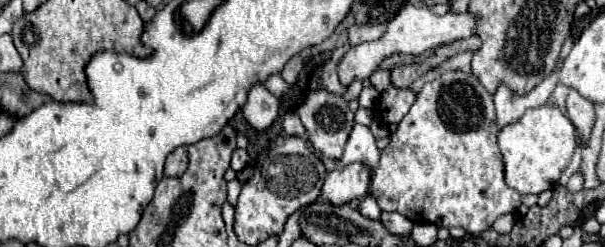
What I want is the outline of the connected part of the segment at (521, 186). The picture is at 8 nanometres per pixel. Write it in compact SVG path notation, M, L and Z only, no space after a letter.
M539 106L529 108L517 122L499 128L497 144L503 158L505 184L519 194L541 194L557 184L561 172L571 162L577 136L571 120L555 106Z

